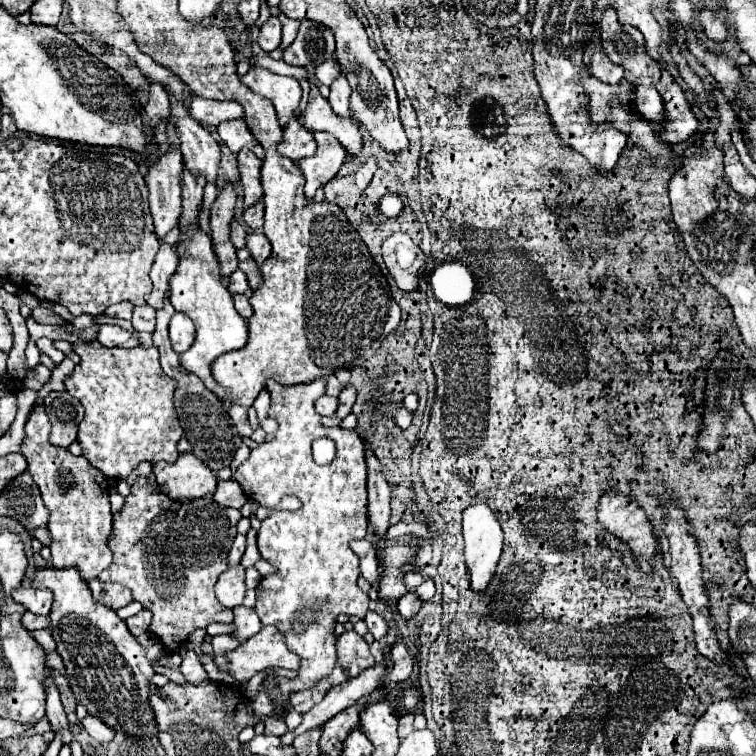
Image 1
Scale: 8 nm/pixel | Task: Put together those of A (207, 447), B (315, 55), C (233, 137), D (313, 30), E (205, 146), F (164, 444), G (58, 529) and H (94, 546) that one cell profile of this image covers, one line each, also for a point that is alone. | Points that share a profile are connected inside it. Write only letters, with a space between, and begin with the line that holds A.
A
B D
C
E
F
G H

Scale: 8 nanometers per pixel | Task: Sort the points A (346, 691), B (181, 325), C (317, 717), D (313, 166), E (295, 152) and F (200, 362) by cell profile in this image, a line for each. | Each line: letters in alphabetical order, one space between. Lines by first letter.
A C
B
D
E
F

